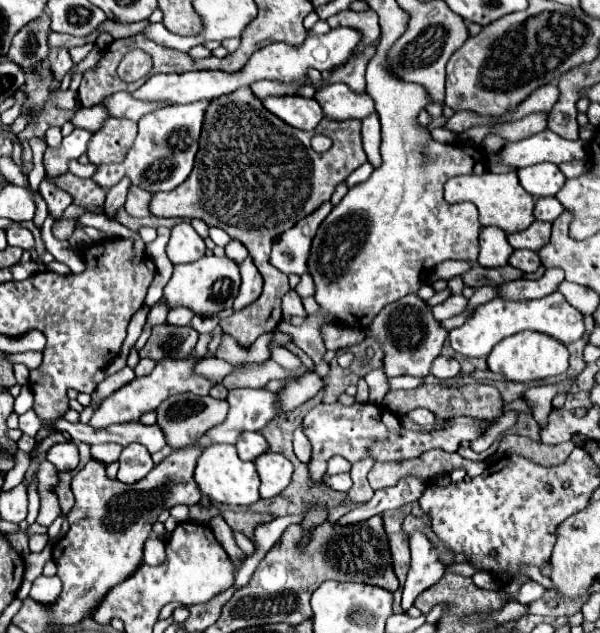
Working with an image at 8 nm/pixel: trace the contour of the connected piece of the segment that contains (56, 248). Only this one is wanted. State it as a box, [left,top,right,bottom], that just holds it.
[41,214,85,272]

